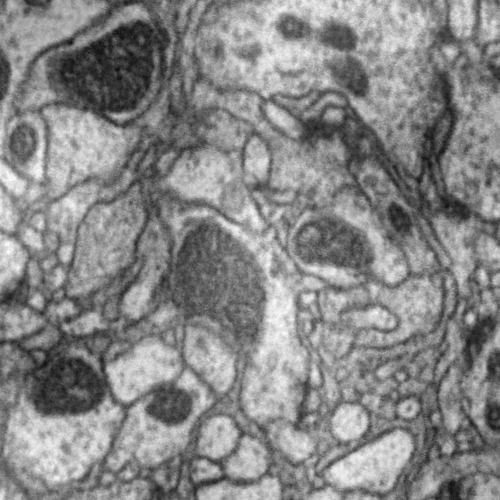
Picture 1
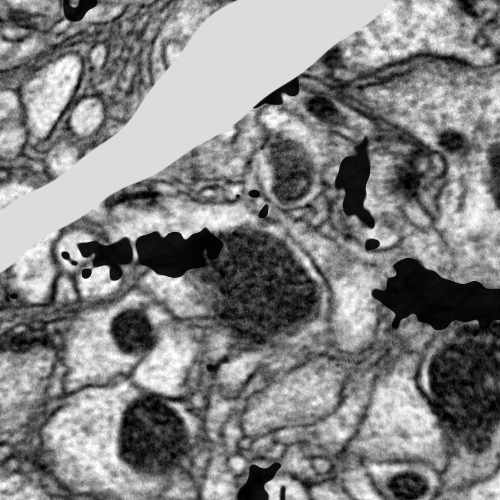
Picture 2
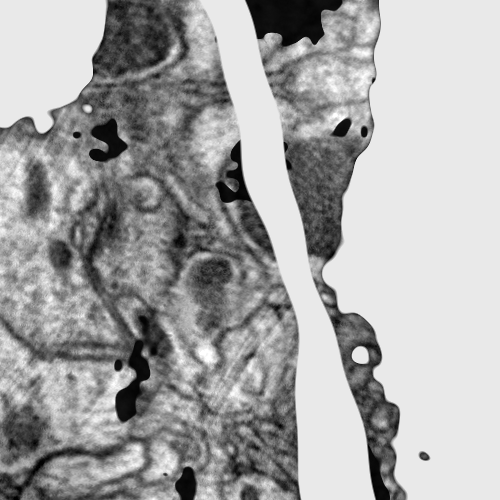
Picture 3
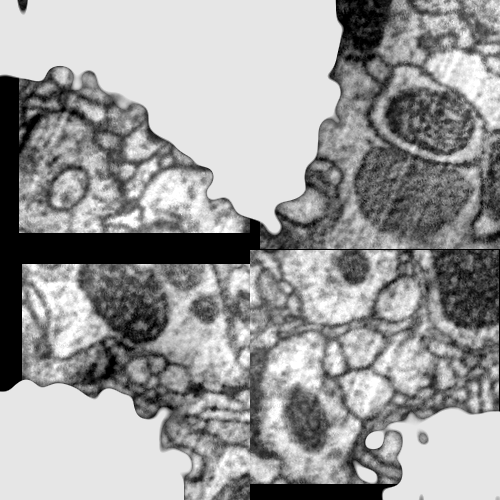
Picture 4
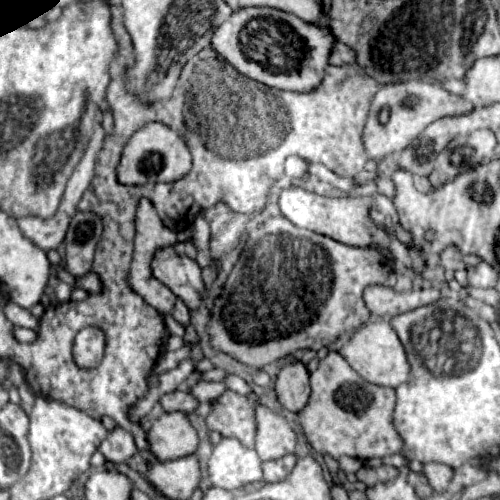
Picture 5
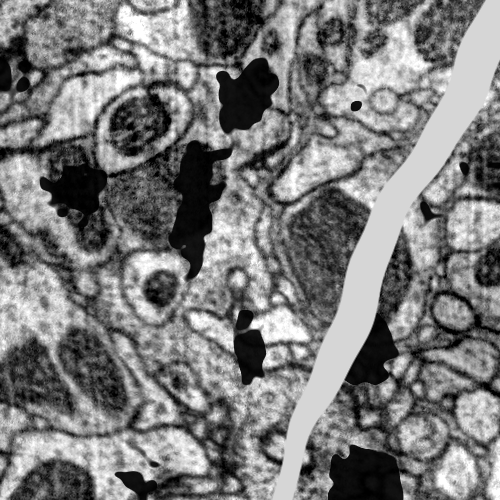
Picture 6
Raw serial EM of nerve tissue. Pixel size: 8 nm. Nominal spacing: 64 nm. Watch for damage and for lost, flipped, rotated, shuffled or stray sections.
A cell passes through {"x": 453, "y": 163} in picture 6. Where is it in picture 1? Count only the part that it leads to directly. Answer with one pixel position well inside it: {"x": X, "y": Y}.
{"x": 140, "y": 299}

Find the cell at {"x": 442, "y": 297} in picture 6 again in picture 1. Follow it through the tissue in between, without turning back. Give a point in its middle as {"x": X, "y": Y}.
{"x": 204, "y": 352}

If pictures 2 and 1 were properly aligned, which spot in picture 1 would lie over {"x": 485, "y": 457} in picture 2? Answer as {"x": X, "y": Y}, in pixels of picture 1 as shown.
{"x": 54, "y": 65}

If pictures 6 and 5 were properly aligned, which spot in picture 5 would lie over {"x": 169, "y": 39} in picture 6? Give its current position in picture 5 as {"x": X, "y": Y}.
{"x": 353, "y": 17}

